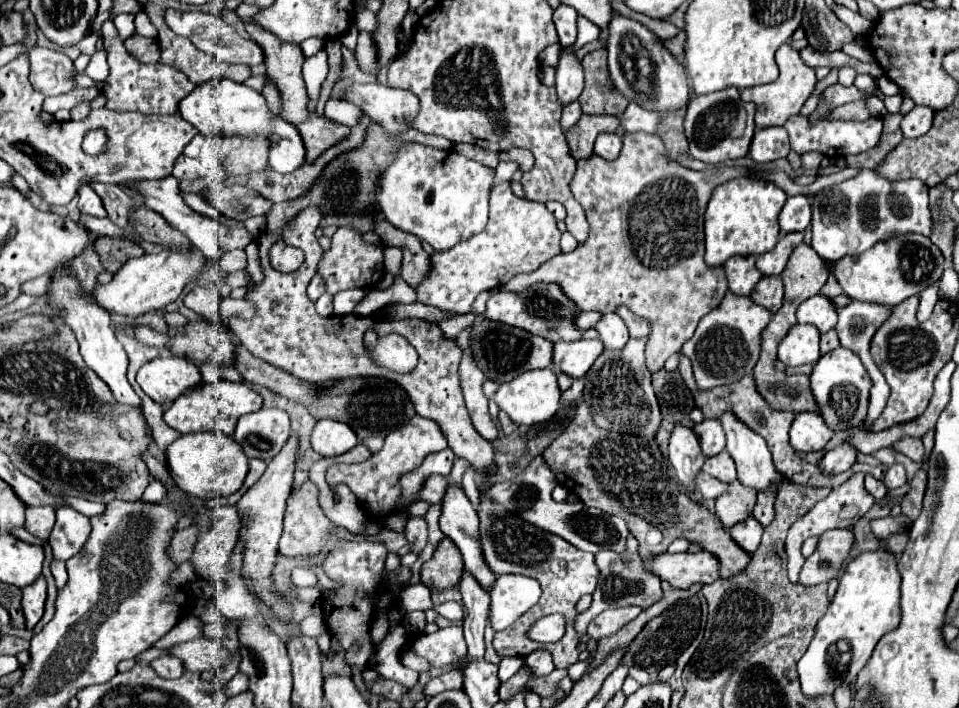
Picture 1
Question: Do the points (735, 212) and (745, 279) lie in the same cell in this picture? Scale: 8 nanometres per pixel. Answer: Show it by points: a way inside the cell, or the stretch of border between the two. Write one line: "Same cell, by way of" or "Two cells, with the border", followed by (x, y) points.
Two cells, with the border (723, 267), (723, 264), (729, 258), (732, 258), (736, 255), (743, 255), (748, 257), (755, 255), (756, 257)

